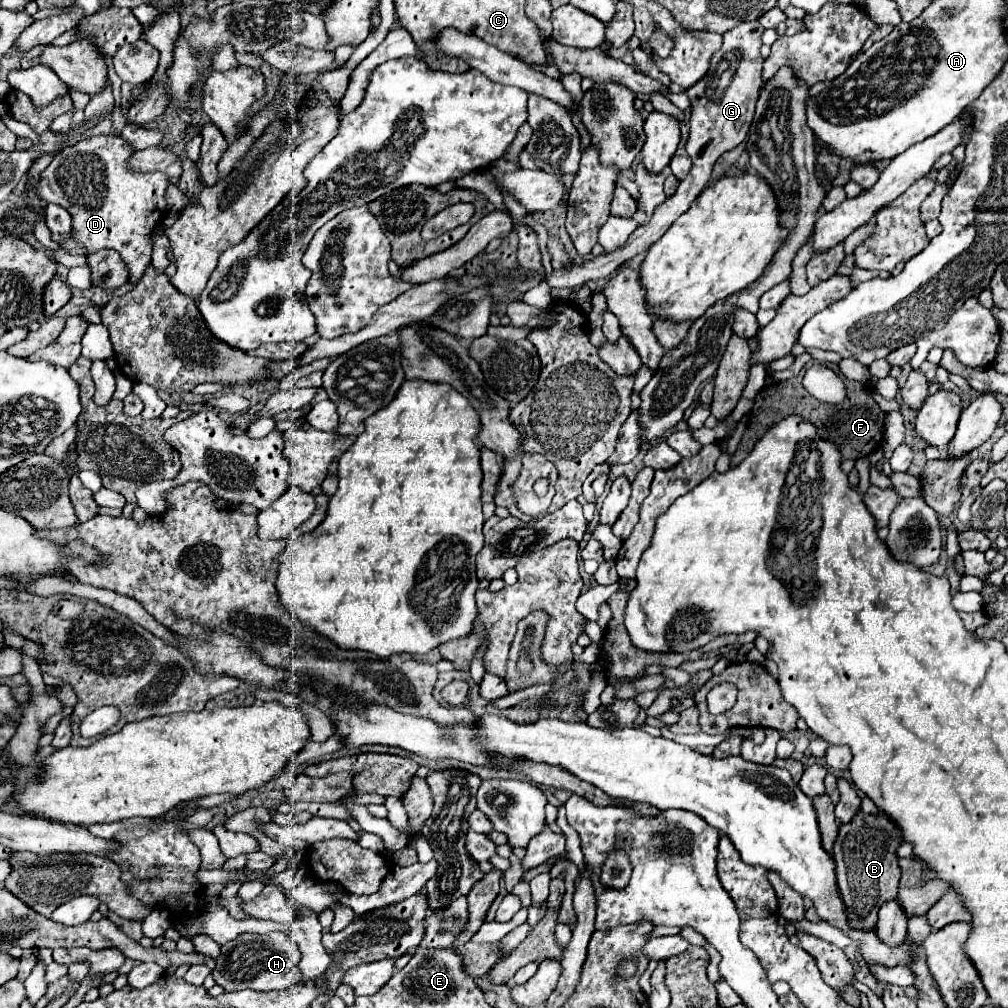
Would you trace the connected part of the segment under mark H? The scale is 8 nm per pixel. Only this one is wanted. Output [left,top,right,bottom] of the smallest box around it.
[212,931,300,993]

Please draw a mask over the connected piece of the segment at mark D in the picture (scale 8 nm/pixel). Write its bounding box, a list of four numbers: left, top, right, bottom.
[26,135,168,283]

